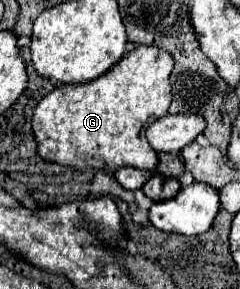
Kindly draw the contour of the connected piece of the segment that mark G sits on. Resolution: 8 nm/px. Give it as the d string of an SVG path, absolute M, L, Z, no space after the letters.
M138 44L130 52L126 52L108 72L102 76L86 82L86 84L60 84L48 96L44 96L32 118L32 130L38 142L38 154L44 160L66 164L74 170L86 168L100 168L104 172L116 170L120 166L134 166L142 170L156 172L160 164L158 152L148 144L146 136L140 140L140 132L146 130L146 124L152 118L164 116L172 102L170 94L170 72L174 68L174 58L168 50L160 46L146 46Z

